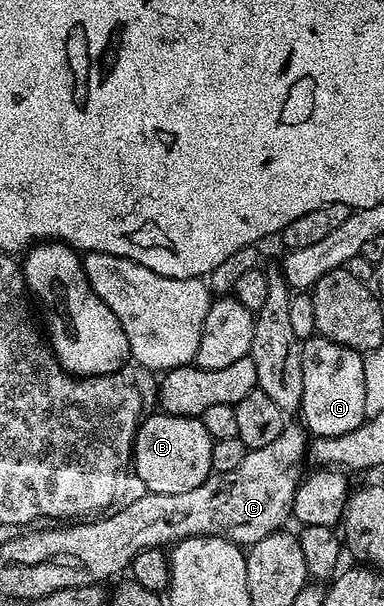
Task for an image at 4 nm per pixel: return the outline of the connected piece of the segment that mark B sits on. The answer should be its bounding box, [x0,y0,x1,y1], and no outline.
[131,411,214,495]

